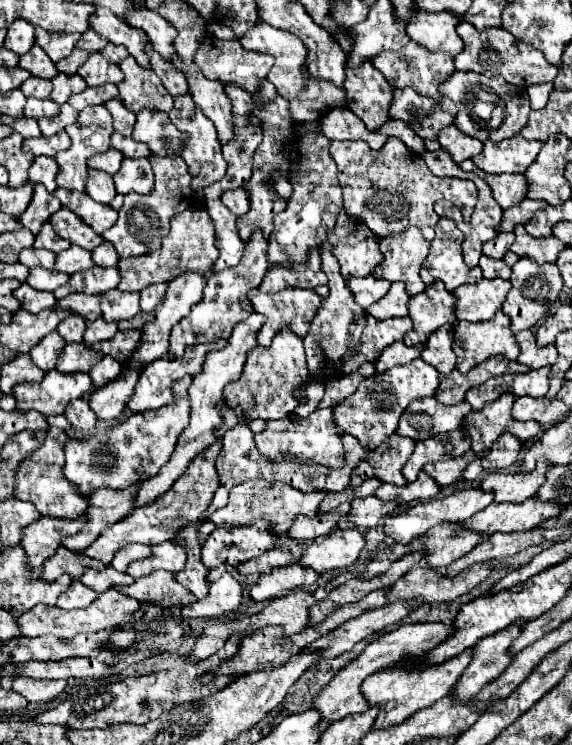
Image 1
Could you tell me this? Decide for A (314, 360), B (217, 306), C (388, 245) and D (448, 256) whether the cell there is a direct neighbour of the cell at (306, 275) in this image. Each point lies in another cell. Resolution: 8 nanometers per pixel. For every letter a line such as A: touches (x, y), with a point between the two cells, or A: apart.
A: touches (320, 266)
B: touches (263, 276)
C: apart
D: apart

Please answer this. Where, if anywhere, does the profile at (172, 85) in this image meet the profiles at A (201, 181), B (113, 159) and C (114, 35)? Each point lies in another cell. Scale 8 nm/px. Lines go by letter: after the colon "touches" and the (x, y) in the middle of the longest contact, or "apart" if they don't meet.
A: touches (180, 94)
B: apart
C: touches (146, 53)

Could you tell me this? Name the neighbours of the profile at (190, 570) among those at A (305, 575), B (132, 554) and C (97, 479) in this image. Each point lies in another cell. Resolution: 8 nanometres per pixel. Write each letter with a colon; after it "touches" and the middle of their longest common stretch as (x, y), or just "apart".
A: apart
B: apart
C: apart

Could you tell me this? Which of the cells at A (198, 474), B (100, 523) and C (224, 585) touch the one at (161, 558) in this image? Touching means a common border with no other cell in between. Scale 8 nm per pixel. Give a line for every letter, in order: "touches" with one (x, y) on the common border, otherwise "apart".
A: touches (162, 542)
B: apart
C: apart

